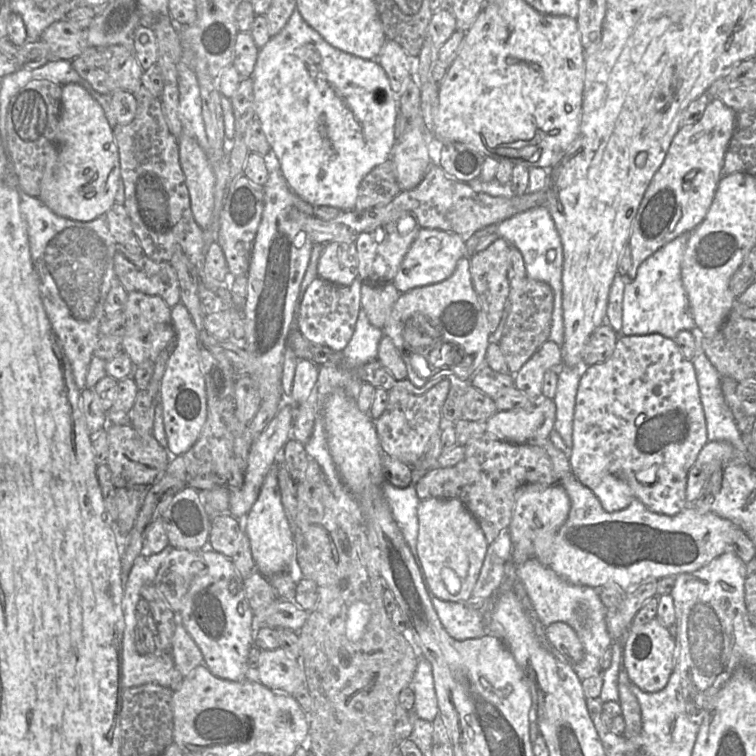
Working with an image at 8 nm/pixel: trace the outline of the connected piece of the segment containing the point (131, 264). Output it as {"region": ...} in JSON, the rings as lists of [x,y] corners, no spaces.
{"region":[[[118,247],[114,255],[114,271],[125,290],[138,291],[150,296],[160,296],[172,308],[180,303],[180,287],[176,270],[166,261],[154,261],[144,255],[134,255]]]}

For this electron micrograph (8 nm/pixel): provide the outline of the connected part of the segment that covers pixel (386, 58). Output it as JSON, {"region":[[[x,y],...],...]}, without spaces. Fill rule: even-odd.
{"region":[[[385,41],[377,62],[386,72],[390,86],[395,93],[402,89],[403,82],[414,74],[416,57],[409,56],[395,41]]]}

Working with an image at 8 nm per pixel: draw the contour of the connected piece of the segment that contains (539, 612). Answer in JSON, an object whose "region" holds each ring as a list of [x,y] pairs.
{"region":[[[529,558],[516,567],[517,577],[541,624],[546,627],[554,622],[565,622],[575,630],[579,637],[583,645],[584,656],[580,662],[572,664],[579,679],[583,681],[592,676],[602,675],[601,660],[613,641],[608,634],[605,622],[607,608],[602,603],[596,589],[568,582],[535,558]]]}

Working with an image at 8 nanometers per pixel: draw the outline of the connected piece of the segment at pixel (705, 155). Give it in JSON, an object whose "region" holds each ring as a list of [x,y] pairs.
{"region":[[[711,98],[697,123],[677,131],[633,220],[627,243],[632,255],[627,280],[633,280],[641,263],[658,249],[680,235],[691,233],[704,220],[723,176],[725,154],[735,122],[735,112],[719,98]]]}

